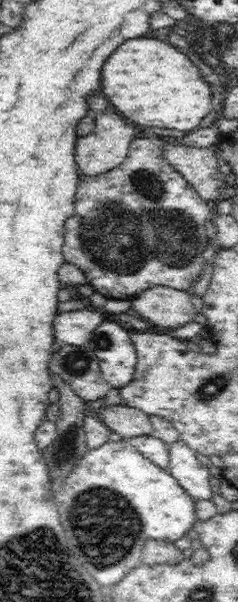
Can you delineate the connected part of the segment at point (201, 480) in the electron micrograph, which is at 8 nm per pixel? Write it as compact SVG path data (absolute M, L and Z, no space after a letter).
M181 439L169 447L169 463L171 475L180 483L182 489L195 500L211 500L208 468L196 457L192 450Z

